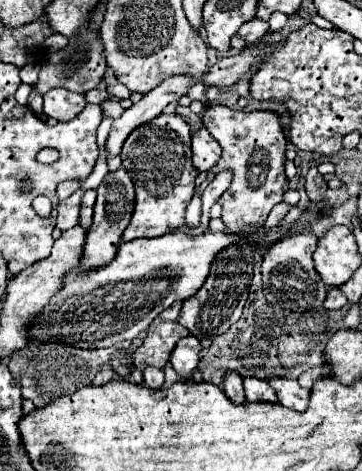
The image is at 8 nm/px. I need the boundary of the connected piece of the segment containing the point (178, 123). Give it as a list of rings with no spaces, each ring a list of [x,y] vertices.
[[[159,115],[157,119],[143,123],[133,131],[121,149],[125,171],[135,183],[135,211],[129,227],[123,233],[123,241],[141,237],[161,237],[173,231],[199,235],[209,229],[209,219],[201,219],[197,229],[185,227],[185,209],[195,193],[195,177],[199,171],[191,163],[191,131],[187,119],[181,115]]]

